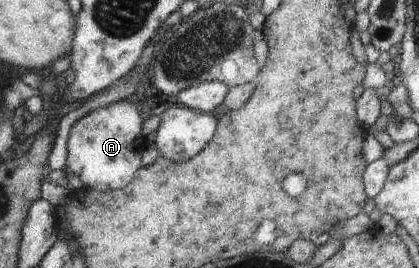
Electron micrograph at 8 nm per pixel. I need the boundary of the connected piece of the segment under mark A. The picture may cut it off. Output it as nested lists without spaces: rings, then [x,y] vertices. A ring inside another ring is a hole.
[[[125,100],[87,112],[72,126],[67,138],[67,167],[86,188],[108,192],[124,188],[141,167],[142,152],[149,140],[142,135],[144,119],[134,104]]]

